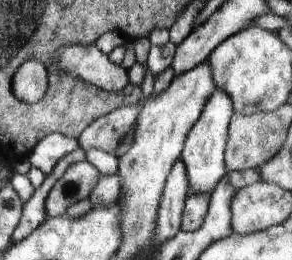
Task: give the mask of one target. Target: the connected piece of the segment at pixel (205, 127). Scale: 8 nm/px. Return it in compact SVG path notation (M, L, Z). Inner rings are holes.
M215 87L213 93L207 99L203 111L201 111L201 117L193 125L193 129L191 129L185 141L180 158L180 161L183 161L185 165L190 193L213 194L215 187L221 181L221 177L228 174L229 170L224 163L224 153L228 139L229 125L234 113L231 97L223 89Z

